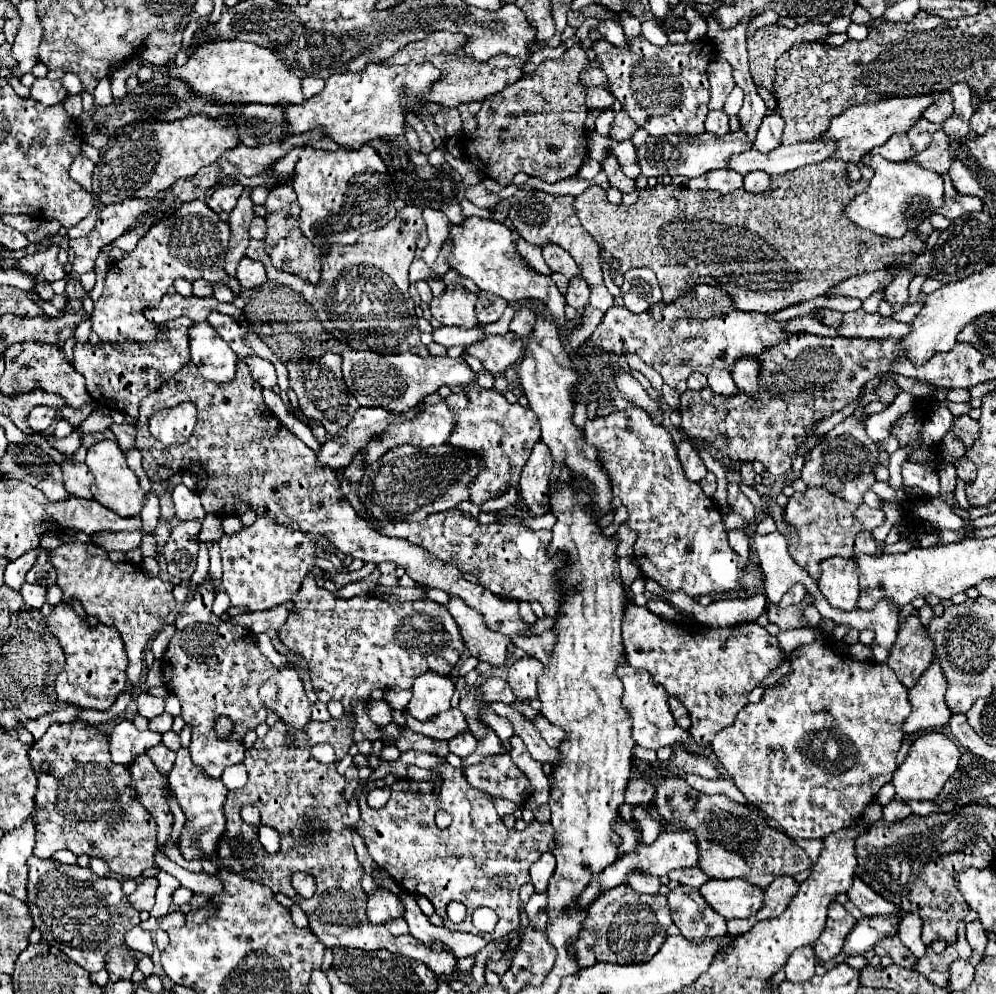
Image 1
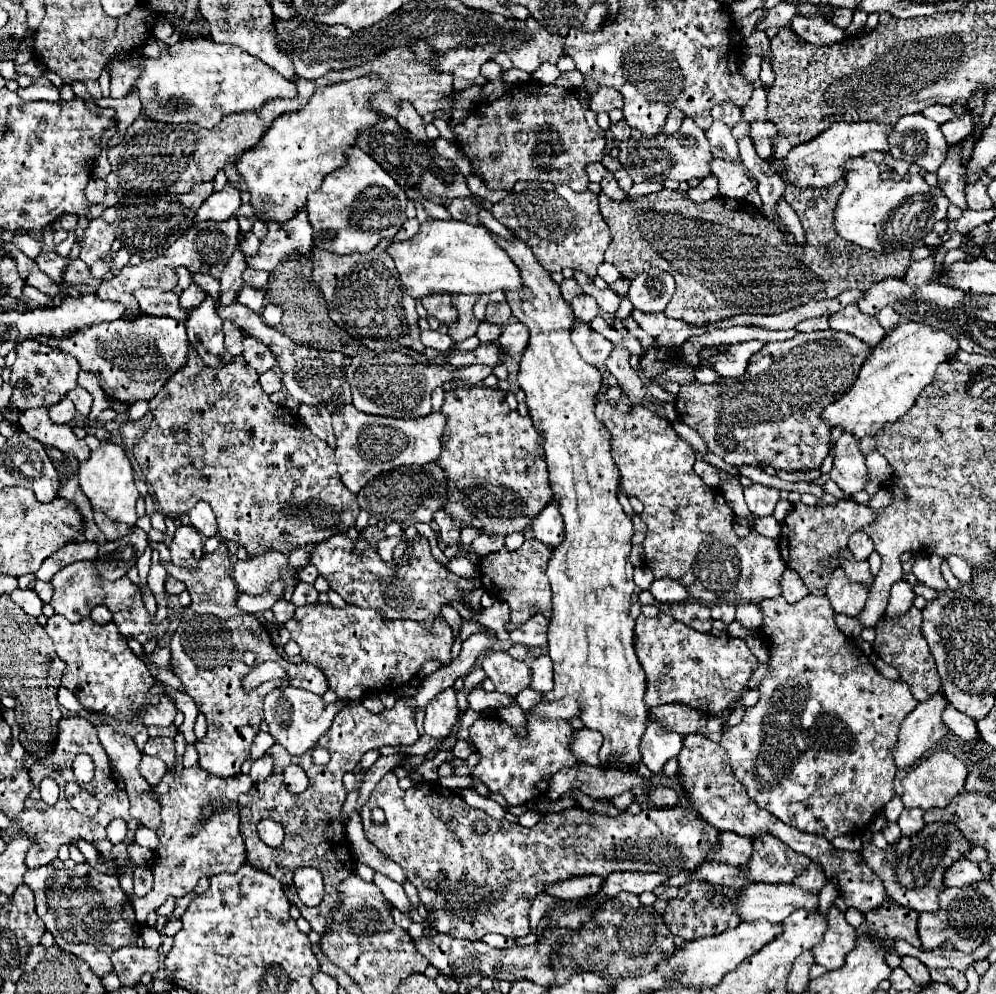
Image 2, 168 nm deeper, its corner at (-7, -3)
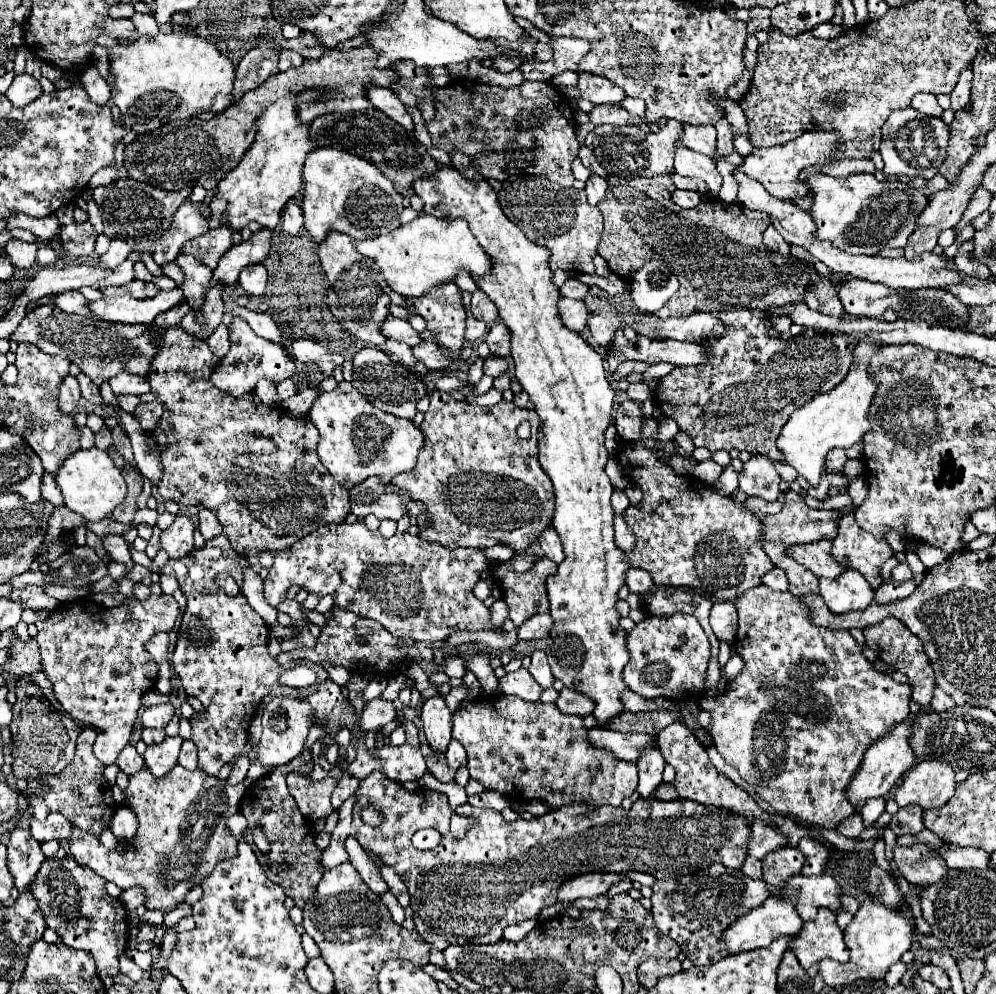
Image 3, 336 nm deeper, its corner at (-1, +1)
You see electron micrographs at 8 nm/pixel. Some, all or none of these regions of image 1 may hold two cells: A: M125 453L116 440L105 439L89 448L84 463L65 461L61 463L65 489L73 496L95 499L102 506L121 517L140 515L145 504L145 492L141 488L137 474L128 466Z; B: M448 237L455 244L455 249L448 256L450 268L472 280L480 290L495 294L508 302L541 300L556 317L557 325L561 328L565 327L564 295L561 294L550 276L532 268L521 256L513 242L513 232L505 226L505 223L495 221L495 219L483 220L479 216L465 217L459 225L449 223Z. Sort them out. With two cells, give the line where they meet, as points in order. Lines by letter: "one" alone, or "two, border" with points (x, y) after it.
A: two, border (83, 463), (87, 466), (92, 477), (89, 490), (93, 498)
B: one

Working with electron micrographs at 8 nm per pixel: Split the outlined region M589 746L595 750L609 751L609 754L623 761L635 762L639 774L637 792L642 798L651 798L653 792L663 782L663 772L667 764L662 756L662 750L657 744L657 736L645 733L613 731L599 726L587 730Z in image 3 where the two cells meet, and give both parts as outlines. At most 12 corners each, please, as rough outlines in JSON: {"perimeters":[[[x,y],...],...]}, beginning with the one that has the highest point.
{"perimeters":[[[587,730],[589,746],[623,761],[635,762],[653,736]],[[657,736],[641,748],[635,764],[637,792],[651,798],[667,764]]]}

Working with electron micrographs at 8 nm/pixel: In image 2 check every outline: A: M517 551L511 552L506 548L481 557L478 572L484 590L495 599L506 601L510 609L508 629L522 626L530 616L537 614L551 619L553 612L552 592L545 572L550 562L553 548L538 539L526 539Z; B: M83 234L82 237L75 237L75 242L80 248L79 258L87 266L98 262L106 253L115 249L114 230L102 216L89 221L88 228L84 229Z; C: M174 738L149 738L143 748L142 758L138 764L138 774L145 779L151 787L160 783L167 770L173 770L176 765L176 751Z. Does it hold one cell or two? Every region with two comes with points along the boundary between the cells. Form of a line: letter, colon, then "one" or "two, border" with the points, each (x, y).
A: one
B: one
C: two, border (143, 754), (157, 756), (167, 769)

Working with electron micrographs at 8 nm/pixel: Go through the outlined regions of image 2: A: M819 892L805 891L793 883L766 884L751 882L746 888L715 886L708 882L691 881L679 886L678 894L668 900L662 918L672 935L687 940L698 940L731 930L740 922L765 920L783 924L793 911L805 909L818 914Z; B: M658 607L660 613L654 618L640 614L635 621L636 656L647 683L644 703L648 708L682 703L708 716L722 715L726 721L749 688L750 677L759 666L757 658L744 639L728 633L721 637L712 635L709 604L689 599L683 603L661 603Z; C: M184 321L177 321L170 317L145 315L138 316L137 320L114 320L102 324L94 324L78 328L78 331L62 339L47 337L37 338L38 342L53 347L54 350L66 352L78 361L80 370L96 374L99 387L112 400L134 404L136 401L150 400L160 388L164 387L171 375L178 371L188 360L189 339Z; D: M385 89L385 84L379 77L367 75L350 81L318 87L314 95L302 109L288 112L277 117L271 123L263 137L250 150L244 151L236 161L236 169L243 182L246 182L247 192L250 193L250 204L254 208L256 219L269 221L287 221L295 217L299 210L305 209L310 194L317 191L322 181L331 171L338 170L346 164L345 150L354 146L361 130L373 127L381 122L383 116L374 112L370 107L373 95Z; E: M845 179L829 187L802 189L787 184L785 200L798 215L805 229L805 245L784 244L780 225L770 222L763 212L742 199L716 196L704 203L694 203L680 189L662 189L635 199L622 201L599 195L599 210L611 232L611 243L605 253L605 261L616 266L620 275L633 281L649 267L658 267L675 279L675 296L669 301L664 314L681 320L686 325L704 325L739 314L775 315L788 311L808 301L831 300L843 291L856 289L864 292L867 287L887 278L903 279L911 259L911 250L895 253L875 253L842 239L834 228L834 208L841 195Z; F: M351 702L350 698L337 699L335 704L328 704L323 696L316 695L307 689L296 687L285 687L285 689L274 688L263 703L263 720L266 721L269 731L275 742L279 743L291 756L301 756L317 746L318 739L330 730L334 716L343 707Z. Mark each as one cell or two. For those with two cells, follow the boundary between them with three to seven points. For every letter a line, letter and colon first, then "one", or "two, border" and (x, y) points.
A: two, border (741, 888), (734, 900), (734, 912), (741, 921)
B: two, border (660, 613), (664, 612), (701, 632), (710, 633)
C: one
D: one
E: one
F: one

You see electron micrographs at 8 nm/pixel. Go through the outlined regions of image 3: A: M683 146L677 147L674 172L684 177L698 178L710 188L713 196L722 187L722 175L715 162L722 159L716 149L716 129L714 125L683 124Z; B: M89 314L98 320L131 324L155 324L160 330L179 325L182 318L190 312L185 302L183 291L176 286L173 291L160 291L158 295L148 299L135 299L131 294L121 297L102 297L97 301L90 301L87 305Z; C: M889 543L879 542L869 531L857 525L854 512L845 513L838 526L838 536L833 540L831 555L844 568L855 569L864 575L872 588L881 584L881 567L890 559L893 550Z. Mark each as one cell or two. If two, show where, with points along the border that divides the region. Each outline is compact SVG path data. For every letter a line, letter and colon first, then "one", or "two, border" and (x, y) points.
A: two, border (683, 146), (705, 154), (714, 162)
B: two, border (184, 302), (180, 302), (162, 311), (153, 320), (153, 323)
C: one

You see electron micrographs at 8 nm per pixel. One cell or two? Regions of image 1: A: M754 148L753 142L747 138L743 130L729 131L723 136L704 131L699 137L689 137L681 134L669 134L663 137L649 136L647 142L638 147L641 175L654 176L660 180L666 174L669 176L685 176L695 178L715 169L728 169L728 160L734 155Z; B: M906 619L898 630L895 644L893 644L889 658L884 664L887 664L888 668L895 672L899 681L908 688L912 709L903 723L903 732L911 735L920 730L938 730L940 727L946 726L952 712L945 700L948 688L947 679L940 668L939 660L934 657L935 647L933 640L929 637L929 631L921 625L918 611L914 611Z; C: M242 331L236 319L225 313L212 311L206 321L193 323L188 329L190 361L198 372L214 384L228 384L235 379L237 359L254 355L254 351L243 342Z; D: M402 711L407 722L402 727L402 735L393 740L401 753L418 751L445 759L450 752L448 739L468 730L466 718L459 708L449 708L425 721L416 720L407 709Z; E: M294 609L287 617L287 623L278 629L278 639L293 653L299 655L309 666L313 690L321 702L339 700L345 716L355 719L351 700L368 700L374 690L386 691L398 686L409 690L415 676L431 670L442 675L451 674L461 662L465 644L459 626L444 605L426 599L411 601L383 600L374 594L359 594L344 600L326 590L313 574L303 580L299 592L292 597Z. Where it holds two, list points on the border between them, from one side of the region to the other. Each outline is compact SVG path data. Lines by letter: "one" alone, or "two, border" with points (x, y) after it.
A: one
B: two, border (934, 657), (917, 681), (908, 688)
C: two, border (206, 320), (222, 339), (238, 358)
D: two, border (405, 727), (409, 727), (413, 731), (431, 738), (447, 739)
E: one

